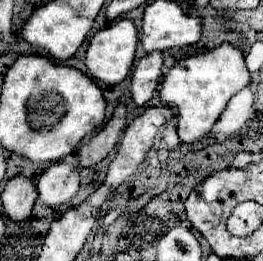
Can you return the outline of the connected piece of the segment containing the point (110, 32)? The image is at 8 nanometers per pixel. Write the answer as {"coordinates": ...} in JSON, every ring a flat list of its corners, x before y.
{"coordinates":[[128,18,116,20,96,32,86,52,86,68,90,76,108,86,120,84,134,64,136,44,138,30]]}

